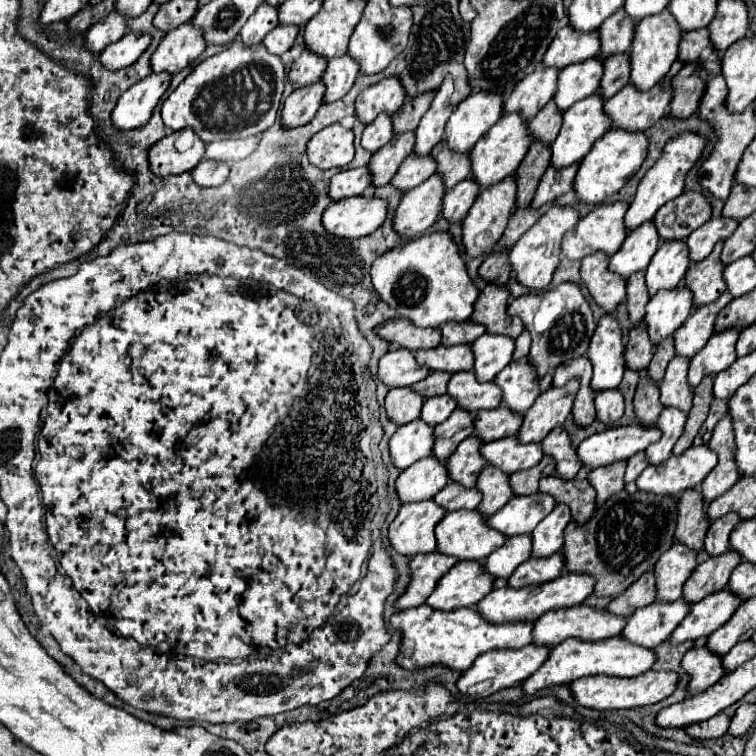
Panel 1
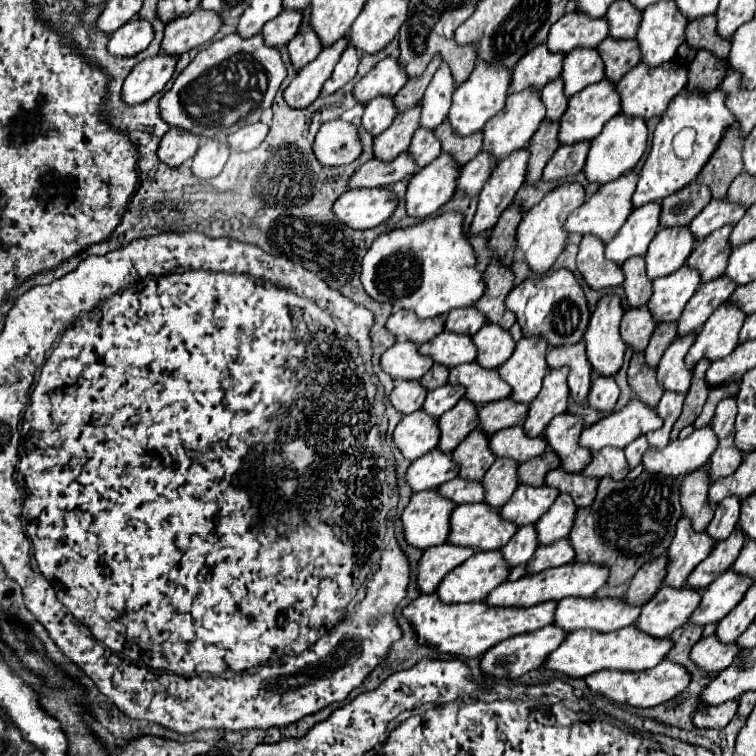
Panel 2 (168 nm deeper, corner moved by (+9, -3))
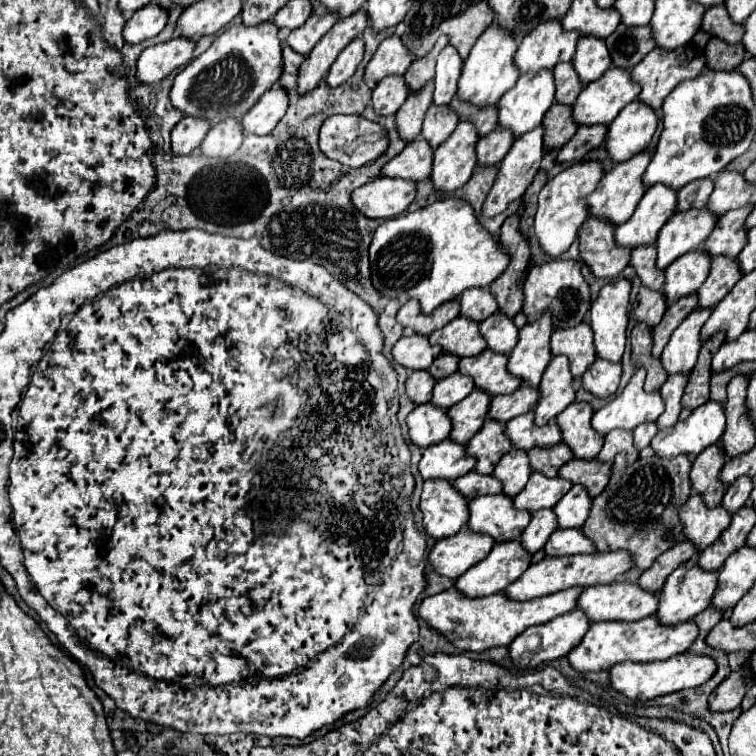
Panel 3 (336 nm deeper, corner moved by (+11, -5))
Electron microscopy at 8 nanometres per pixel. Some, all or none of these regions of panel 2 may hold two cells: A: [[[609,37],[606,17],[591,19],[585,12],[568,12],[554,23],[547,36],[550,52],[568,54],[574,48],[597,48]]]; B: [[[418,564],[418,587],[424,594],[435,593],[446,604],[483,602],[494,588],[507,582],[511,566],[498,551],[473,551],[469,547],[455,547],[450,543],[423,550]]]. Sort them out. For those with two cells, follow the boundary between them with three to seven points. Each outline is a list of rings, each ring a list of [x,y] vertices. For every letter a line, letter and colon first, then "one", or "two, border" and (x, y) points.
A: one
B: two, border (475, 553), (456, 565), (441, 580), (435, 592)

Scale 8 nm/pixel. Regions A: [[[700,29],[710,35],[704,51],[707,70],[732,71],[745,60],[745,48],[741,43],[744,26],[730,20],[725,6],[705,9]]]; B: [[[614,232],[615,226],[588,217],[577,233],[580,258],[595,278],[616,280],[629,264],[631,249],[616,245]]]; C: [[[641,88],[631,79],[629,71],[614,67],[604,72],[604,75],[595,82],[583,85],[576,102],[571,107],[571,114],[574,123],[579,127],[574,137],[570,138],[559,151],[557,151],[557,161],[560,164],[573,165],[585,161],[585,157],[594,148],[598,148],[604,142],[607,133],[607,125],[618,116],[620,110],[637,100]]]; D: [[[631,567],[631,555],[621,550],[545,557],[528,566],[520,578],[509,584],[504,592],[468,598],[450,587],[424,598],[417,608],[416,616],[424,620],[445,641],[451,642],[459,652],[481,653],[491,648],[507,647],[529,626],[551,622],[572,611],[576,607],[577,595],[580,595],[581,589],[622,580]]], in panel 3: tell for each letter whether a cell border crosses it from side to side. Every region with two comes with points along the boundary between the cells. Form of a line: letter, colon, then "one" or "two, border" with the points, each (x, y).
A: two, border (710, 37), (717, 37), (728, 44), (740, 43)
B: one
C: two, border (606, 125), (581, 125), (579, 127)
D: two, border (580, 589), (563, 589), (560, 592), (524, 601), (509, 599), (504, 592)

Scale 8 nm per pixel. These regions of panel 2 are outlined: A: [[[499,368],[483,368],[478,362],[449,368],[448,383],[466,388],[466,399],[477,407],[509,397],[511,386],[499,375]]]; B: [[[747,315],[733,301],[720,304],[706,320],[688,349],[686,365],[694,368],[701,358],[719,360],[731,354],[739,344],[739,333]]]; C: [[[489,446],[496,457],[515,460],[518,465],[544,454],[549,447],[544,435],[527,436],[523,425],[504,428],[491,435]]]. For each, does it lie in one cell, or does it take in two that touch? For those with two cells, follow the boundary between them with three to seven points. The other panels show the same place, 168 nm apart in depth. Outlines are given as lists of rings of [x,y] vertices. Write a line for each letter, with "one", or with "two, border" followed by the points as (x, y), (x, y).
A: one
B: one
C: one

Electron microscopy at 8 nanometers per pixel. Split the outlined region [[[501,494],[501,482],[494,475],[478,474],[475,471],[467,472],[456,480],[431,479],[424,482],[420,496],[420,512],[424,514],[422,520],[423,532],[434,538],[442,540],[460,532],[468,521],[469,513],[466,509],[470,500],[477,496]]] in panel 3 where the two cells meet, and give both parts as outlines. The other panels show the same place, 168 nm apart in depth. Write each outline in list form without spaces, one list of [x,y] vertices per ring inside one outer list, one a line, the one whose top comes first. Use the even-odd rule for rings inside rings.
[[[475,471],[459,476],[451,481],[451,485],[461,497],[469,501],[477,496],[501,494],[501,482],[494,475],[478,474]]]
[[[431,479],[424,482],[422,495],[420,496],[420,512],[424,514],[422,520],[423,532],[434,538],[434,540],[442,540],[460,532],[468,521],[469,513],[466,509],[469,500],[461,497],[457,493],[449,480]]]

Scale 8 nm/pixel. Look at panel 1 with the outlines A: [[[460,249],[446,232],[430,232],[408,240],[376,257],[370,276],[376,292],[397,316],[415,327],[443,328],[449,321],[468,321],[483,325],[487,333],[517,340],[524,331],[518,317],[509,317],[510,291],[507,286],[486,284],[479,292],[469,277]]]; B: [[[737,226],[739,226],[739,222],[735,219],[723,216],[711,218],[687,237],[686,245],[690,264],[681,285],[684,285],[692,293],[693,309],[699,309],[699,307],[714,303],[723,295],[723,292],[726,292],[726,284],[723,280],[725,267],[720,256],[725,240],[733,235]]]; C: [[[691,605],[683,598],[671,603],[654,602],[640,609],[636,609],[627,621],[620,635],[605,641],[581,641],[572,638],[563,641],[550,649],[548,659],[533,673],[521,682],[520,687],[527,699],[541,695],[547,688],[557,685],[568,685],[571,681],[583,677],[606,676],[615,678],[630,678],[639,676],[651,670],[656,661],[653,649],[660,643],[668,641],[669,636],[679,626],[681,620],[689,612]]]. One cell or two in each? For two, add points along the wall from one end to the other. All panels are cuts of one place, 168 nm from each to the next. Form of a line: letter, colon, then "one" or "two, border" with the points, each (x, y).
A: two, border (480, 292), (474, 301), (472, 311), (468, 316), (469, 319)
B: two, border (723, 242), (719, 241), (710, 253), (701, 260), (690, 262)
C: two, border (619, 636), (622, 636), (631, 643), (639, 644), (651, 650)

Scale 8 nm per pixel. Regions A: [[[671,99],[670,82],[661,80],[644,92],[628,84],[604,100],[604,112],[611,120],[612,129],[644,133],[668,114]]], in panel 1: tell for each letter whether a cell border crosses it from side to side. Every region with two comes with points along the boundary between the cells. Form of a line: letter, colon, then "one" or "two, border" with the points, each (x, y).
A: one

